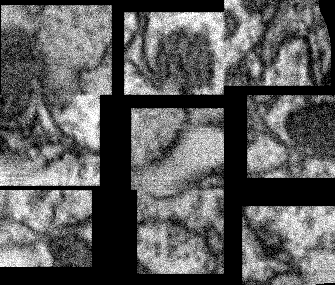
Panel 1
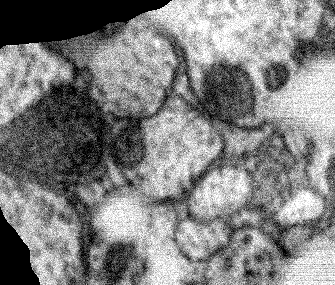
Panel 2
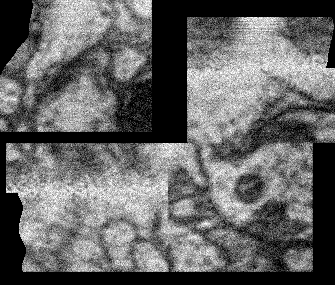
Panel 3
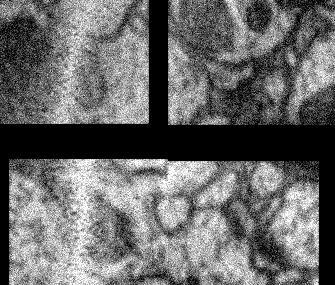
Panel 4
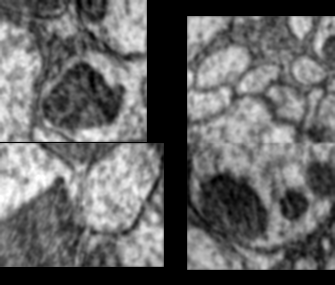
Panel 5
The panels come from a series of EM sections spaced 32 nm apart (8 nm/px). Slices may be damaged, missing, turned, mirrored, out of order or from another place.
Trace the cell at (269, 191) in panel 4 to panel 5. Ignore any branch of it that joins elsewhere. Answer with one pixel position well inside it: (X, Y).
(309, 73)

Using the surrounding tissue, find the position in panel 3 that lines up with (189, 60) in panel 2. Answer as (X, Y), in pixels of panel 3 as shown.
(322, 114)

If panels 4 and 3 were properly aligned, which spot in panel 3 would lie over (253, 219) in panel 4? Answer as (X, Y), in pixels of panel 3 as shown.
(94, 58)

